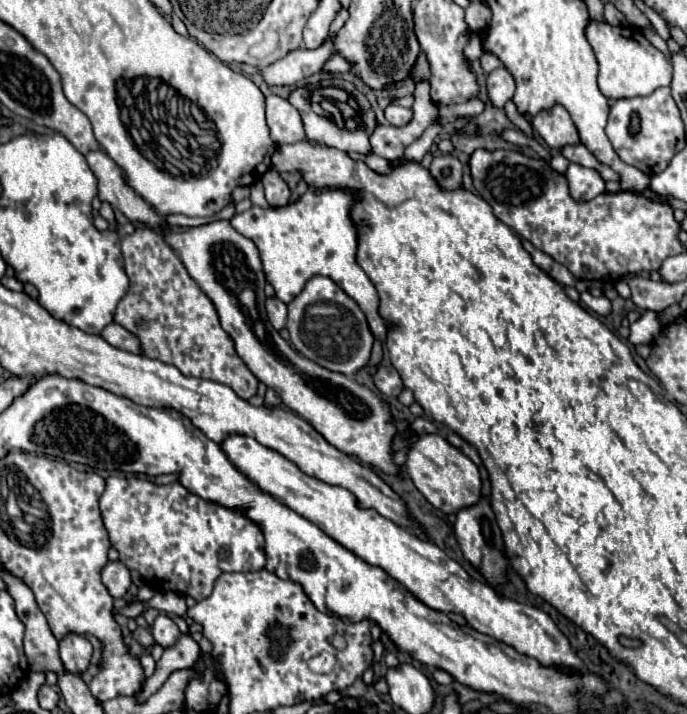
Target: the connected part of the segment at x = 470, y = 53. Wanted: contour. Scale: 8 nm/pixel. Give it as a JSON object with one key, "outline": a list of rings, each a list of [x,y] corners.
{"outline":[[[471,35],[471,41],[469,41],[467,49],[465,49],[467,59],[469,59],[469,61],[475,61],[475,59],[479,59],[479,57],[481,57],[481,53],[483,53],[483,47],[481,47],[479,37],[477,37],[477,35]]]}

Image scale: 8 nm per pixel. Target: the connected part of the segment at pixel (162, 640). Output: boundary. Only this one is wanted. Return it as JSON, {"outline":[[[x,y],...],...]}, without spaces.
{"outline":[[[163,613],[155,619],[155,623],[153,623],[153,639],[155,639],[155,643],[159,643],[161,647],[167,649],[167,647],[171,647],[179,639],[179,635],[181,635],[181,631],[173,623],[173,619],[169,619]]]}

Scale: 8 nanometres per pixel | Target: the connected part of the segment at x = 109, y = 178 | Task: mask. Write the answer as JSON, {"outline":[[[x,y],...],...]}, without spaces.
{"outline":[[[89,151],[85,155],[91,171],[95,173],[99,181],[99,199],[111,203],[115,209],[119,209],[125,217],[131,221],[145,221],[151,225],[151,229],[157,229],[165,223],[163,217],[159,217],[125,181],[123,171],[119,165],[103,151]]]}

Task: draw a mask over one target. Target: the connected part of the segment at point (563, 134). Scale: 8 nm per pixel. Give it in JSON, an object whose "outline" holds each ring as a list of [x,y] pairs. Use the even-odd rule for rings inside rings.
{"outline":[[[553,105],[551,109],[537,113],[531,123],[543,141],[553,149],[563,149],[565,145],[579,143],[577,129],[563,105]]]}

